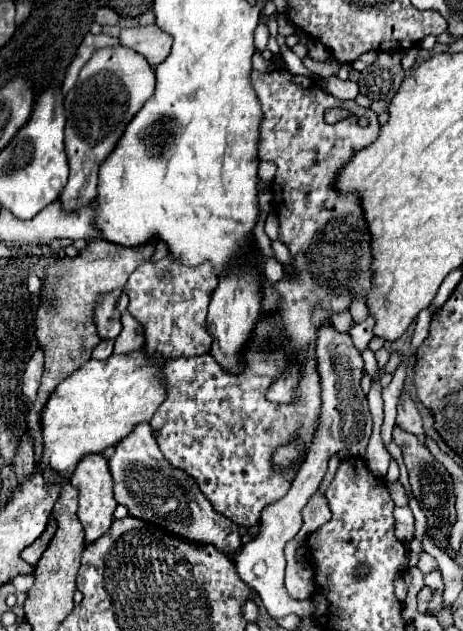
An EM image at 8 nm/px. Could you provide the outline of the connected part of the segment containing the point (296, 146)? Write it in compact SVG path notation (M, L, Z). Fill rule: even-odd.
M252 71L252 85L254 85L254 91L262 103L262 111L264 111L264 121L262 121L262 143L260 143L260 159L264 161L272 161L278 169L276 169L276 177L272 181L272 209L274 213L278 215L278 221L280 221L280 241L290 249L292 257L294 257L294 271L296 275L294 277L288 277L286 281L280 281L276 283L276 289L280 293L280 313L274 313L274 315L264 315L258 319L258 325L254 329L254 335L252 339L248 341L248 347L244 351L244 361L246 361L246 371L242 375L230 375L226 373L224 369L220 369L220 365L216 363L216 359L206 353L206 355L200 355L200 357L180 357L176 361L168 361L164 365L164 377L166 377L166 387L168 387L168 397L166 401L160 405L160 409L154 413L150 425L156 433L156 441L160 445L160 451L164 453L164 457L174 465L174 467L180 467L182 471L190 473L190 477L198 483L198 487L202 489L202 493L212 501L214 509L218 513L224 513L228 515L228 519L232 519L236 525L242 525L242 527L252 527L260 521L260 511L278 501L278 497L284 497L290 489L290 479L292 479L292 473L280 473L280 471L274 471L272 469L272 463L270 463L270 457L272 453L276 451L276 447L292 441L292 439L302 439L306 443L306 447L310 447L312 443L312 433L316 429L316 421L320 419L320 377L316 373L316 329L320 323L326 323L330 321L332 313L340 313L340 311L346 311L350 301L356 299L356 297L362 297L366 299L366 293L368 293L368 285L370 285L370 261L372 261L372 247L370 247L370 233L366 229L366 219L364 219L364 213L360 211L360 205L358 205L358 197L356 195L340 195L334 191L334 179L336 179L336 173L340 171L340 167L348 161L348 157L360 149L364 149L364 145L370 145L378 133L380 133L380 123L378 123L378 115L372 113L370 109L364 109L360 107L356 101L340 101L328 93L324 93L320 89L320 85L316 85L310 77L304 77L304 75L292 75L290 71L272 71L272 73L260 73L260 71ZM332 107L342 107L342 109L348 109L352 111L352 117L348 119L342 119L334 125L328 125L324 121L324 111L326 109L332 109ZM360 119L366 119L368 125L366 127L360 127ZM292 357L298 357L302 361L302 381L300 381L300 387L298 387L298 397L296 397L296 403L292 405L270 405L270 401L266 401L264 397L264 389L268 389L268 385L272 385L272 381L286 369L286 365L292 361Z

